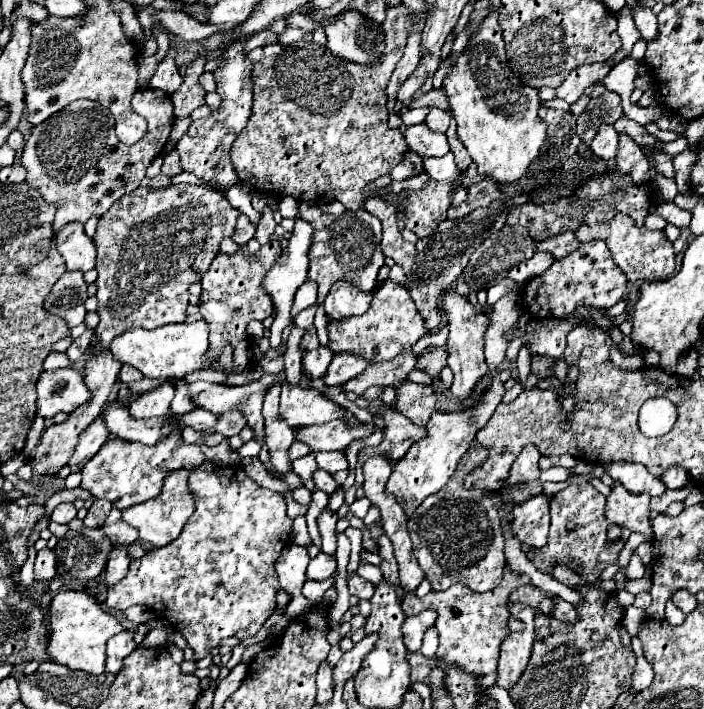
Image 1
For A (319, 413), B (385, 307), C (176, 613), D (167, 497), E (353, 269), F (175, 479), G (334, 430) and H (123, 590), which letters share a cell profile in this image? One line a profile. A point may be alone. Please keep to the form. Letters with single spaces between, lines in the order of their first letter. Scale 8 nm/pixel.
A
B
C H
D F
E
G

